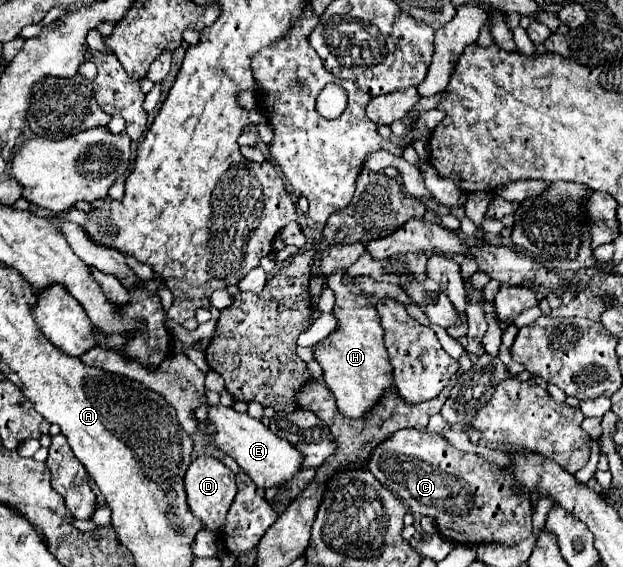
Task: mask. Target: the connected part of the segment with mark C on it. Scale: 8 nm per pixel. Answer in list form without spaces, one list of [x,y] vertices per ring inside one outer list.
[[[413,428],[397,430],[391,438],[379,442],[373,448],[367,460],[367,468],[385,488],[389,488],[397,498],[401,498],[411,508],[411,512],[433,518],[439,524],[439,532],[451,542],[469,544],[469,546],[499,542],[499,544],[515,546],[525,538],[529,538],[529,534],[533,532],[531,500],[527,494],[517,494],[511,490],[513,478],[505,470],[495,468],[493,462],[487,462],[477,454],[467,454],[457,450],[443,436],[417,432]]]

